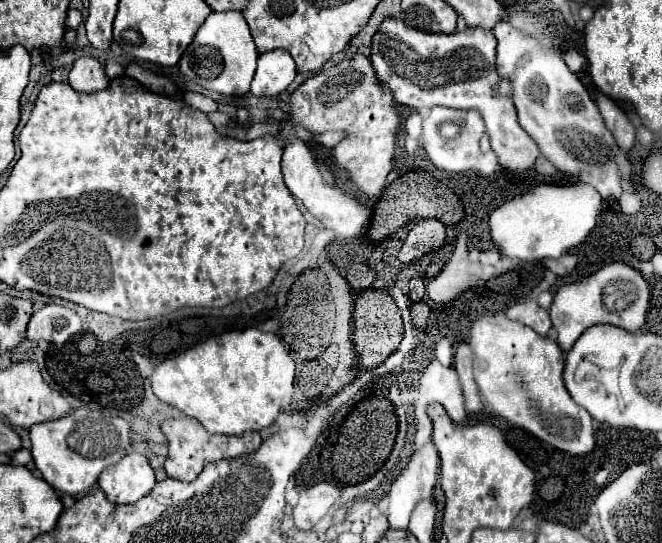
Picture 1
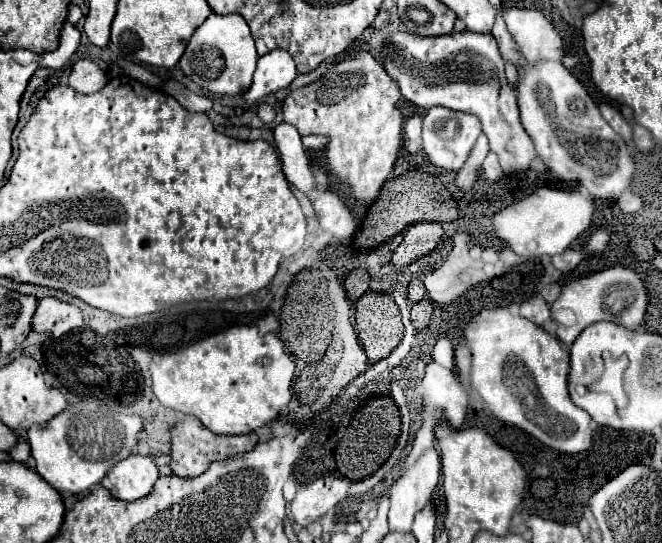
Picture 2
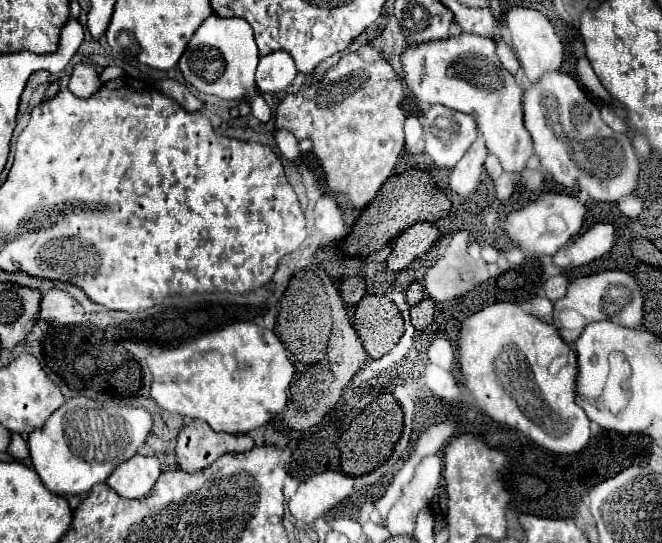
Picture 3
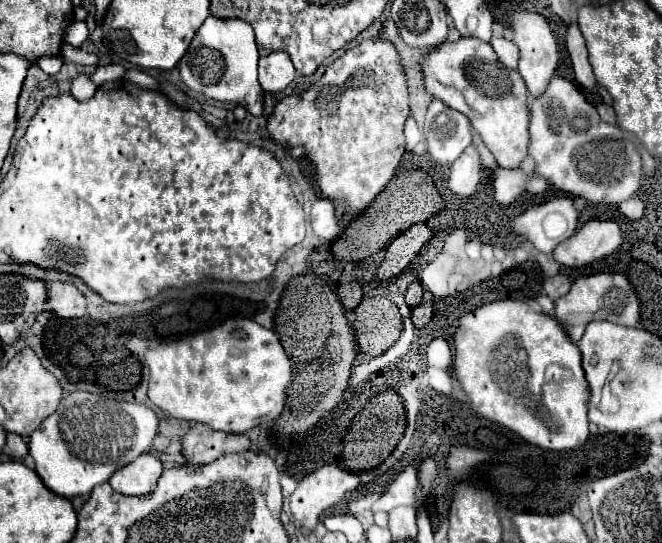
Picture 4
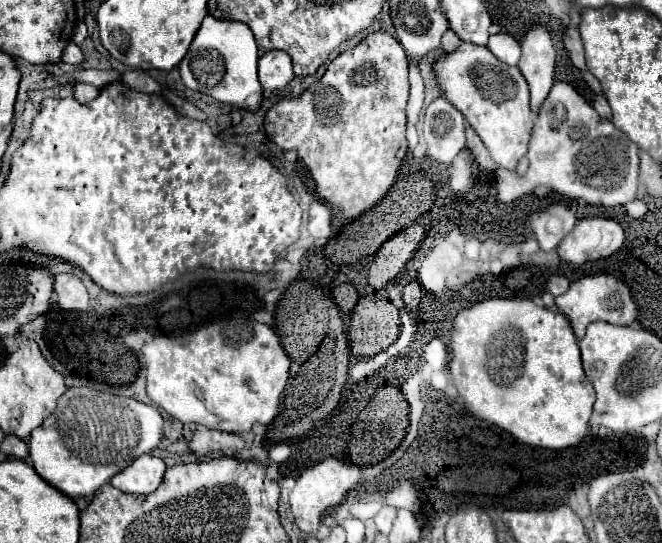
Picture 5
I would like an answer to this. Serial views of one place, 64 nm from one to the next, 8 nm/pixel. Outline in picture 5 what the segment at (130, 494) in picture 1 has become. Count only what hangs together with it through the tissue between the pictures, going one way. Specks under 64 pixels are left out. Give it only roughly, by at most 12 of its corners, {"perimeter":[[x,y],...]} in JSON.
{"perimeter":[[142,454],[110,484],[122,492],[150,494],[162,482],[164,460]]}

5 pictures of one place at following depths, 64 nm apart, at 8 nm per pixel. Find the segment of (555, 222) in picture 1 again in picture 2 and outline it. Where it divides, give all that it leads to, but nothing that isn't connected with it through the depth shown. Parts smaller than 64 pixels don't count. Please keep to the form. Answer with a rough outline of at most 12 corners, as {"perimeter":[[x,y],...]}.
{"perimeter":[[538,188],[494,214],[518,256],[556,256],[590,226],[594,198]]}

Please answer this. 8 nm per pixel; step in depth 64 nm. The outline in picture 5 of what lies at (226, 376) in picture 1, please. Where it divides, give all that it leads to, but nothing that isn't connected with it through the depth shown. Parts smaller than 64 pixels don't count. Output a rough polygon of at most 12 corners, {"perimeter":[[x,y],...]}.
{"perimeter":[[245,311],[144,344],[148,396],[222,432],[270,424],[290,360]]}

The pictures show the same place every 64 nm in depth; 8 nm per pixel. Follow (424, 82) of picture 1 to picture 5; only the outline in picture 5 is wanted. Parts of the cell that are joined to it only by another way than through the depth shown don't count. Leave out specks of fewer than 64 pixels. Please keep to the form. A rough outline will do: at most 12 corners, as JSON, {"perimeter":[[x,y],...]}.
{"perimeter":[[460,42],[432,74],[500,168],[528,150],[526,80]]}

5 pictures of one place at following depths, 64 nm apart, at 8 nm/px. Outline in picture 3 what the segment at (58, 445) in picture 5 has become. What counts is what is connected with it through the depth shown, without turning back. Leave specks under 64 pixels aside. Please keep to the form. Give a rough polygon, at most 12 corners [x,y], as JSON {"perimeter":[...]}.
{"perimeter":[[66,400],[28,436],[42,482],[88,494],[146,442],[144,408]]}

